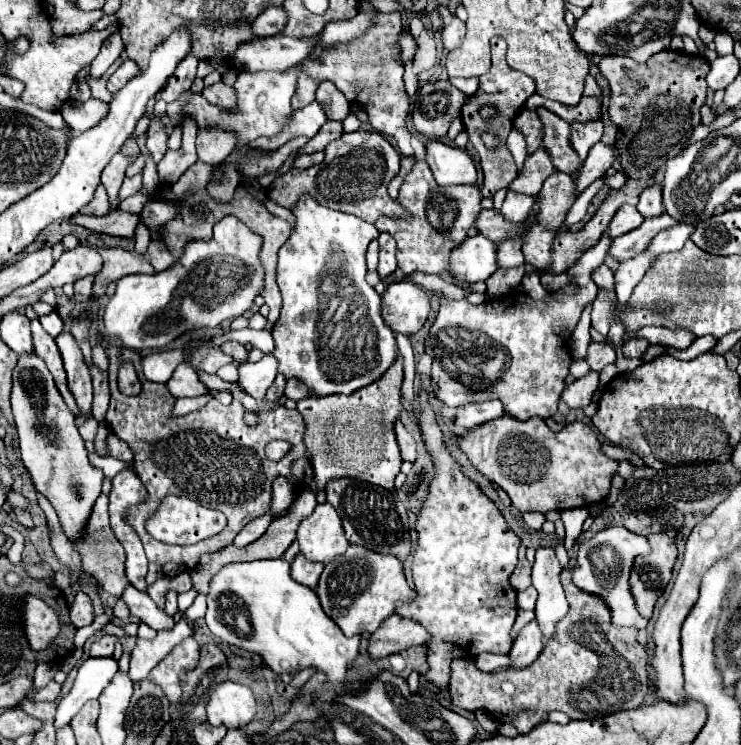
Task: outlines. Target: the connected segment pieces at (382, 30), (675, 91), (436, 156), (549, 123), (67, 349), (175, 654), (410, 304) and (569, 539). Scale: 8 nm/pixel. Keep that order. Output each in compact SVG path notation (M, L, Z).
M398 12L382 14L378 22L362 38L328 48L326 54L322 54L320 60L316 62L320 66L314 66L314 62L306 62L298 78L298 90L292 98L292 108L304 108L306 104L310 104L314 100L318 84L330 80L340 88L340 92L346 96L350 104L356 100L356 104L367 109L369 122L376 132L392 136L398 144L400 154L406 158L414 158L414 150L410 146L410 132L406 130L410 96L404 90L404 82L402 82L404 66L398 60L400 48L396 44L400 30L402 30L402 22Z
M662 50L654 54L648 62L634 62L628 56L608 56L598 64L600 72L610 82L610 118L624 130L624 138L616 144L620 154L622 170L628 182L620 190L612 190L606 202L598 208L594 218L580 232L558 232L552 246L552 262L546 272L562 274L566 272L588 248L592 248L600 236L606 232L612 216L624 202L638 202L640 192L654 184L652 174L664 168L668 158L674 158L686 146L692 130L700 124L700 106L706 102L706 74L710 70L708 62L694 54L688 56L678 50Z
M428 142L426 144L426 162L440 186L454 186L454 184L476 184L478 174L472 158L450 144L444 142Z
M538 108L538 112L540 112L540 118L544 118L544 130L546 130L542 146L550 152L552 162L560 172L574 176L580 170L582 160L576 154L576 150L572 150L572 144L568 138L570 124L546 108Z
M62 332L56 336L56 344L60 348L60 354L64 358L64 370L68 374L68 388L72 396L76 398L76 404L80 408L80 422L86 422L92 418L92 382L90 382L90 370L82 358L82 352L78 344L74 342L70 332Z
M188 636L176 644L172 652L164 656L148 674L148 680L160 686L172 704L178 704L182 698L182 674L188 674L188 670L196 668L198 650L200 646L194 636Z
M392 282L382 294L382 316L394 332L416 334L428 320L430 296L414 282Z
M570 508L570 510L562 510L562 520L566 526L566 540L564 547L570 550L574 546L574 538L582 532L582 524L588 518L588 510L586 508Z

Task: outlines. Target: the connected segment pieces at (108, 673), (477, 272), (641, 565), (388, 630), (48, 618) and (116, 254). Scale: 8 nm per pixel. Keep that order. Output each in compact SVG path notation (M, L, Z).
M88 658L78 668L76 682L68 696L64 696L58 704L58 712L54 718L54 728L64 728L76 716L76 712L88 702L100 696L100 692L110 684L112 676L118 670L118 662L114 658Z
M482 234L466 238L450 256L450 272L460 276L458 280L478 282L486 280L498 268L496 244Z
M650 534L648 542L652 552L636 558L630 574L630 592L636 602L636 610L640 610L644 618L652 616L656 600L672 578L672 566L678 554L674 540L666 534Z
M390 616L384 620L380 630L376 630L370 636L370 646L368 652L374 658L388 656L402 652L410 646L424 646L428 644L428 630L424 630L416 620L410 618L400 618L400 616Z
M36 596L24 598L24 620L26 620L26 636L32 650L44 650L58 634L60 624L54 608L44 606L44 602Z
M100 248L104 268L96 274L94 280L94 296L102 296L110 282L116 282L130 274L154 274L150 260L146 254L130 252L126 248Z

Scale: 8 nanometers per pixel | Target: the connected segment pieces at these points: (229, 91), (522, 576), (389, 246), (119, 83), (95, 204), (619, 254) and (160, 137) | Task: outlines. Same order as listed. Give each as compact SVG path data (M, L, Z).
M216 82L216 84L212 84L212 86L204 86L202 96L204 96L208 102L216 104L216 106L224 106L224 108L236 106L234 88L232 88L232 86L226 86L224 82Z
M526 554L520 556L520 562L518 562L516 570L510 576L510 584L512 584L514 590L524 590L524 588L530 586L530 570L532 570L532 566L526 560Z
M380 234L380 262L378 262L378 276L384 280L390 276L398 266L396 266L396 240L390 234Z
M124 60L124 64L108 78L108 90L110 90L110 92L120 90L120 88L122 88L130 78L134 78L138 72L140 72L140 70L138 70L138 66L136 66L132 60Z
M100 184L100 186L96 188L96 196L94 196L94 200L92 200L90 204L86 204L86 206L80 210L80 214L90 214L90 216L104 216L104 214L108 214L108 212L110 212L108 194L106 194L104 186Z
M660 214L656 218L646 218L640 228L614 238L614 242L610 246L610 254L620 262L628 260L628 258L632 258L632 254L640 254L642 246L648 246L648 242L652 242L652 238L660 230L666 230L668 226L674 226L674 224L676 224L674 218L668 218L668 214Z
M152 122L150 124L148 132L150 132L150 154L152 154L152 160L158 164L158 160L162 160L164 152L166 152L166 132L160 124Z

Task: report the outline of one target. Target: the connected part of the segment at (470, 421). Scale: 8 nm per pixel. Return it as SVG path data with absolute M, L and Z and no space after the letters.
M490 400L490 402L460 406L454 424L466 426L466 428L476 428L476 426L482 426L484 422L490 422L490 420L496 420L496 418L502 418L502 416L504 416L502 402Z

